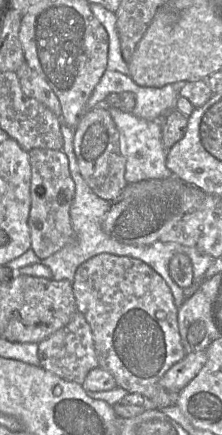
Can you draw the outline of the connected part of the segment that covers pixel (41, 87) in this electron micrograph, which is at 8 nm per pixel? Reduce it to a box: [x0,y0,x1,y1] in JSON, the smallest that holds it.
[16,61,62,119]

